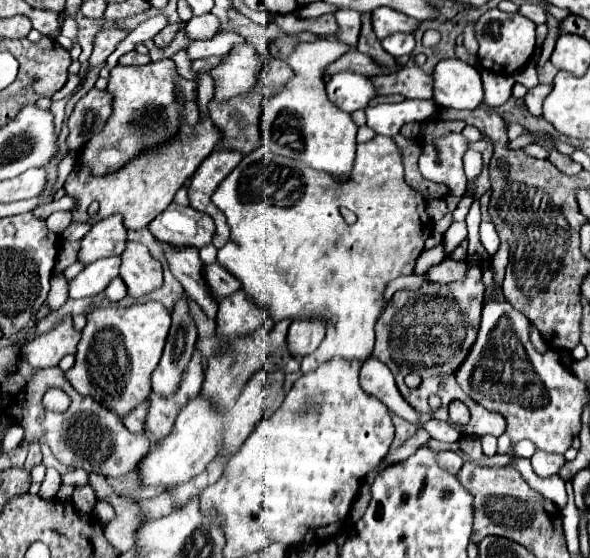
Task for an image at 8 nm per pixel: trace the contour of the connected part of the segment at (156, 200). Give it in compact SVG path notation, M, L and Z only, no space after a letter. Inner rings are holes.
M207 118L203 122L197 122L195 126L183 126L181 136L175 142L131 160L119 172L107 176L91 176L87 168L73 170L65 182L67 196L75 200L75 208L71 210L73 222L97 224L107 216L121 214L123 226L127 230L141 230L149 226L149 222L173 202L175 192L199 168L199 164L215 150L217 142L219 142L219 134L215 134L215 126L211 126L211 120ZM91 202L99 202L101 206L99 214L93 218L87 216L87 208Z

